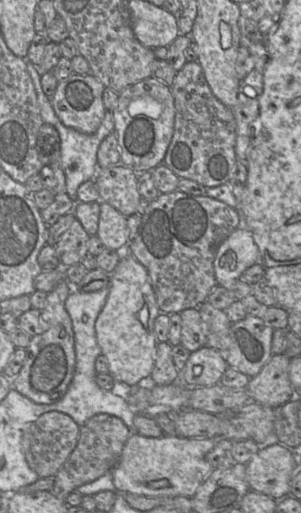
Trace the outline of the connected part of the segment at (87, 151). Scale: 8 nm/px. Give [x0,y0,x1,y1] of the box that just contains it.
[27,61,115,201]

